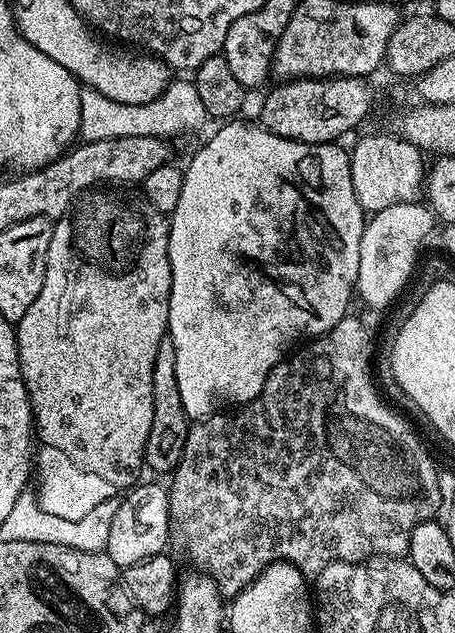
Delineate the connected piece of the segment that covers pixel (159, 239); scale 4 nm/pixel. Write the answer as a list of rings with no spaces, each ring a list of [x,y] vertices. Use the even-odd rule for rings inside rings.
[[[161,215],[150,229],[150,242],[142,255],[141,266],[125,279],[115,280],[99,274],[93,267],[83,266],[70,252],[74,239],[74,225],[69,218],[57,220],[56,229],[52,233],[52,245],[48,245],[44,285],[40,289],[40,297],[32,301],[32,309],[24,313],[22,320],[16,324],[18,337],[18,364],[22,370],[22,379],[28,389],[30,408],[34,414],[36,432],[36,502],[44,513],[52,513],[52,517],[62,517],[62,508],[74,508],[74,515],[82,511],[82,471],[98,471],[98,475],[106,475],[106,479],[114,479],[114,483],[125,483],[130,487],[135,482],[134,474],[144,463],[148,429],[152,425],[152,369],[156,361],[156,349],[160,349],[160,341],[167,338],[170,322],[170,290],[172,289],[172,265],[168,257],[168,241],[170,240],[170,224],[167,216]]]

